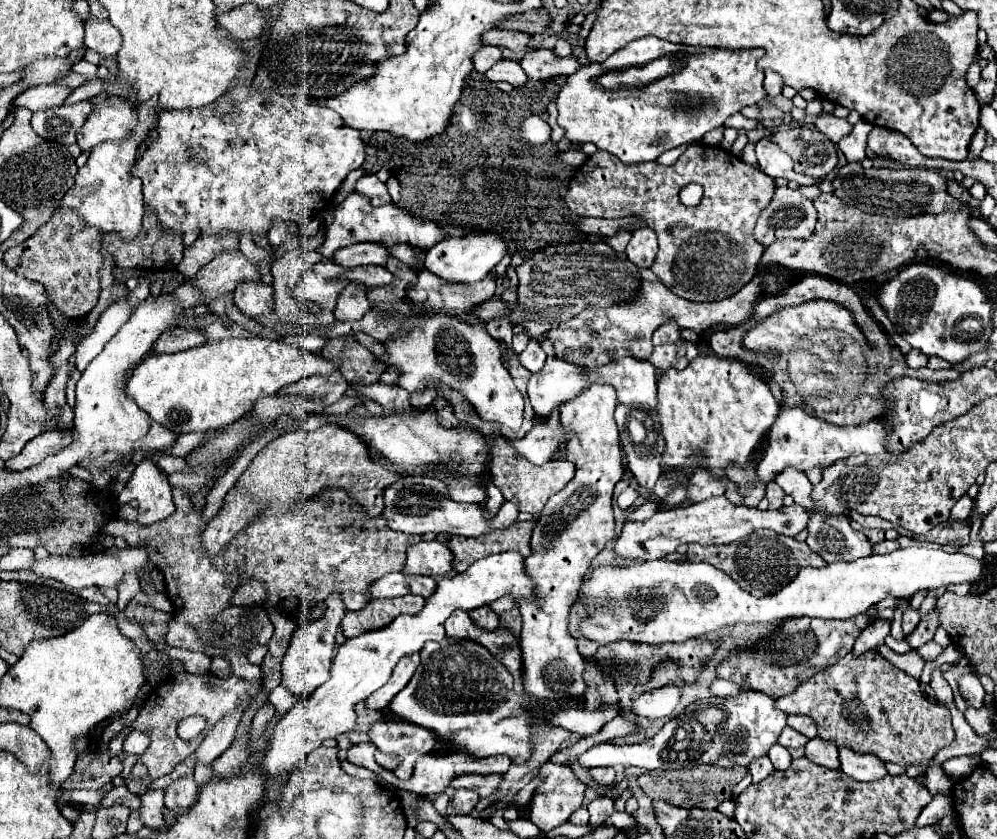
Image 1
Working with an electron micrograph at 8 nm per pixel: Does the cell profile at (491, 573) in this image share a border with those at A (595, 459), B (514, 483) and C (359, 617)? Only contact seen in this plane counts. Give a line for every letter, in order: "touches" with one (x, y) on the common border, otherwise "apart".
A: touches (529, 579)
B: apart
C: touches (390, 621)

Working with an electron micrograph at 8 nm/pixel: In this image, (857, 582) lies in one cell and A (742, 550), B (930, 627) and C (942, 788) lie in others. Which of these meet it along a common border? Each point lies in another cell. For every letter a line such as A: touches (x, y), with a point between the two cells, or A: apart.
A: touches (748, 589)
B: apart
C: apart

